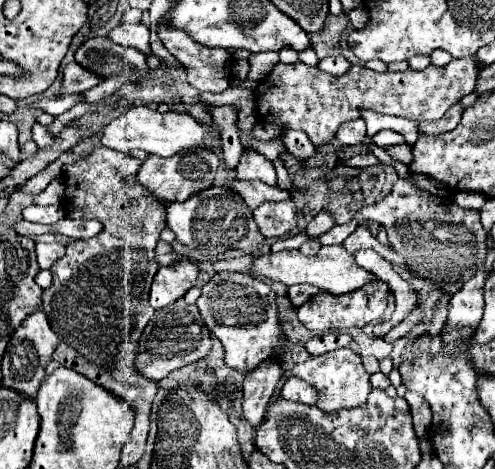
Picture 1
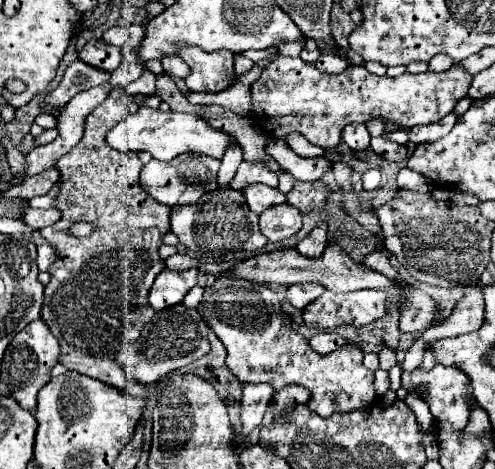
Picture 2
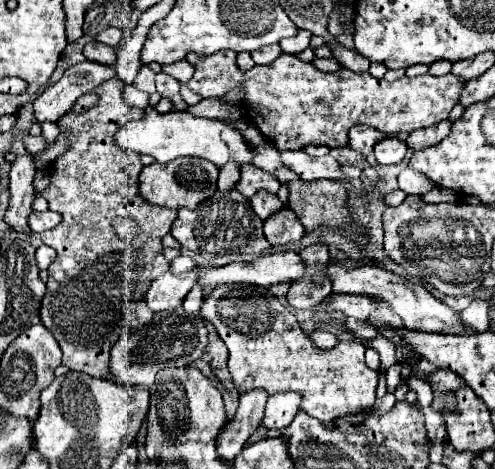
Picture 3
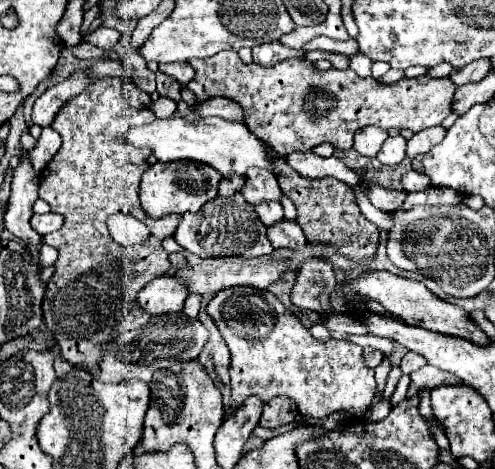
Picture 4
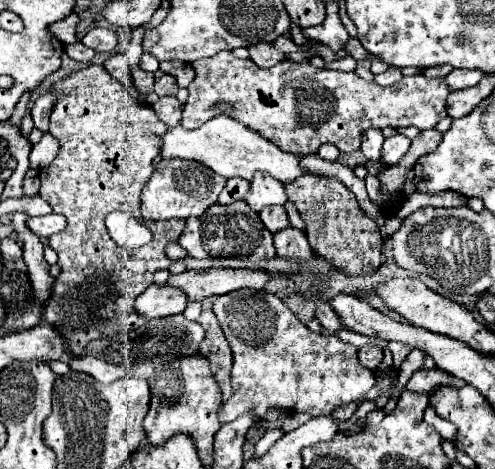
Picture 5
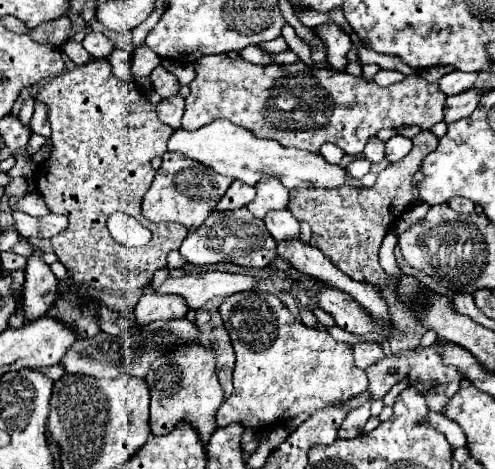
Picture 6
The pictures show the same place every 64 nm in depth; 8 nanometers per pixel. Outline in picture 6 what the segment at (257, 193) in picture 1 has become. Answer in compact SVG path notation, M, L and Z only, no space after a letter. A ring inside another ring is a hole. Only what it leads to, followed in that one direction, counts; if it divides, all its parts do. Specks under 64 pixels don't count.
M288 210L268 212L264 224L276 242L288 242L300 238L300 222Z

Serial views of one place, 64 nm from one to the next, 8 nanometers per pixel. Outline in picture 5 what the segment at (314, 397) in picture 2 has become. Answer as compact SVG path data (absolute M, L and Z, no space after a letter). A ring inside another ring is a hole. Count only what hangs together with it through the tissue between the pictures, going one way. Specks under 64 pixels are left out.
M236 290L228 296L220 296L214 302L214 314L230 342L234 352L232 368L232 398L220 406L218 420L220 424L236 420L244 412L254 412L264 416L270 408L286 408L288 412L304 412L310 416L326 416L334 408L362 398L372 386L372 370L358 364L358 350L352 344L342 342L334 334L316 334L308 330L288 308L286 304L264 290Z

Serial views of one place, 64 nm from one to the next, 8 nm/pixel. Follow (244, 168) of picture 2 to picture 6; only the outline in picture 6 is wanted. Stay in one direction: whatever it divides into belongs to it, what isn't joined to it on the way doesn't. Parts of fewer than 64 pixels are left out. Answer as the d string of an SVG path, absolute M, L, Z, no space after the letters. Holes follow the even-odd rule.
M276 178L260 180L256 192L256 200L248 204L248 210L260 220L264 220L270 210L284 210L288 204L288 190Z

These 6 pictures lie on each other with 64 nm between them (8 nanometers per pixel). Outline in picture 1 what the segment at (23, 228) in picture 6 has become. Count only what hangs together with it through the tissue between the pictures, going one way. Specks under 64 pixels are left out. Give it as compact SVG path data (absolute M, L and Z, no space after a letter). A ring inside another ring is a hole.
M28 206L22 212L22 218L28 222L38 222L38 224L56 224L62 220L64 208L62 206Z

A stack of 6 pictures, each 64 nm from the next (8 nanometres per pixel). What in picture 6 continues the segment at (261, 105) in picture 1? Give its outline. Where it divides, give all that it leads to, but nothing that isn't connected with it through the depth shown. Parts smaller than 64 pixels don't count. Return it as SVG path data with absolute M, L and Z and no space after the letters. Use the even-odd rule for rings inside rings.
M226 54L202 56L194 62L196 78L190 82L190 96L186 98L186 110L182 116L184 130L198 130L212 120L226 118L236 122L238 126L250 130L256 138L272 138L284 146L294 146L300 150L318 152L322 144L332 142L340 146L346 154L360 156L366 142L374 138L382 128L400 128L400 126L420 126L422 130L430 130L434 124L442 120L446 96L438 92L436 84L426 82L422 76L412 74L402 82L392 84L388 88L378 86L376 82L366 82L364 78L350 76L348 72L336 72L332 68L308 66L302 60L294 64L250 64L238 58L228 58Z

